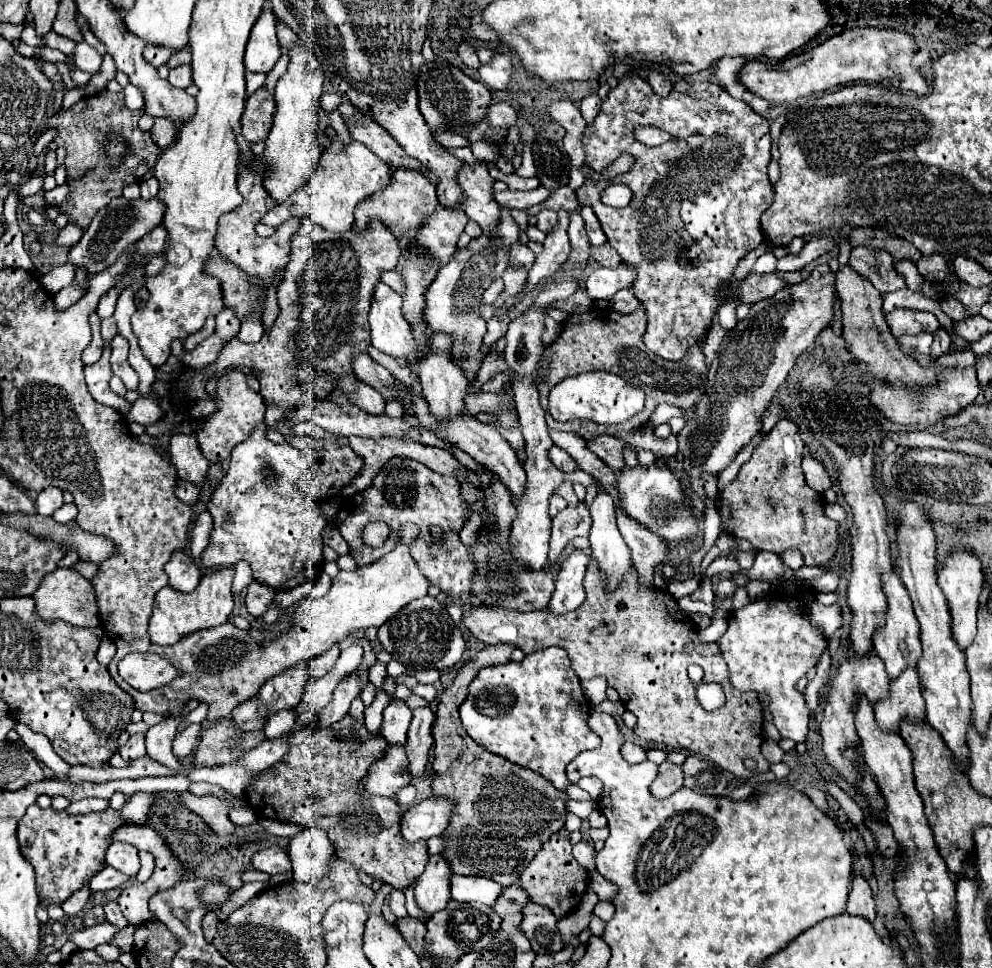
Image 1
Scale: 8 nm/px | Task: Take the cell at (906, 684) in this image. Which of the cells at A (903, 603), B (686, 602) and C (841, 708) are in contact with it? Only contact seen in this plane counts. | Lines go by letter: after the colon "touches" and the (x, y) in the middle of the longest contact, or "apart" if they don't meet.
A: touches (902, 671)
B: apart
C: touches (886, 693)

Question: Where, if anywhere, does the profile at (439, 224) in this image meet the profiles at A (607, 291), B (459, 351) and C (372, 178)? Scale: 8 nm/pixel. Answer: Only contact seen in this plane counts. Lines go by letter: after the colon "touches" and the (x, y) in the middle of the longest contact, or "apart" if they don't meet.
A: apart
B: touches (452, 257)
C: apart

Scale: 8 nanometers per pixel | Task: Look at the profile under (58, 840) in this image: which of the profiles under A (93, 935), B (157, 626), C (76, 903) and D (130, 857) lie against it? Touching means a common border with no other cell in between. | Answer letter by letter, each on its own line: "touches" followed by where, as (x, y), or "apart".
A: apart
B: apart
C: touches (73, 893)
D: touches (105, 852)

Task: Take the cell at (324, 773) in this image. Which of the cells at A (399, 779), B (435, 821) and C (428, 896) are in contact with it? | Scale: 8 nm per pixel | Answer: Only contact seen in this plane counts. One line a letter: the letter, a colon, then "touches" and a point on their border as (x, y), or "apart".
A: touches (367, 775)
B: touches (401, 831)
C: touches (423, 870)

